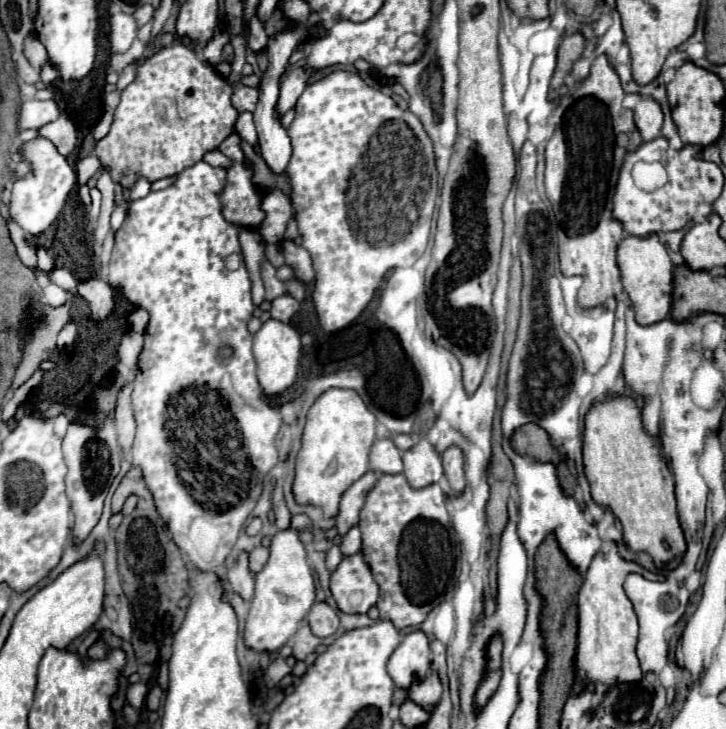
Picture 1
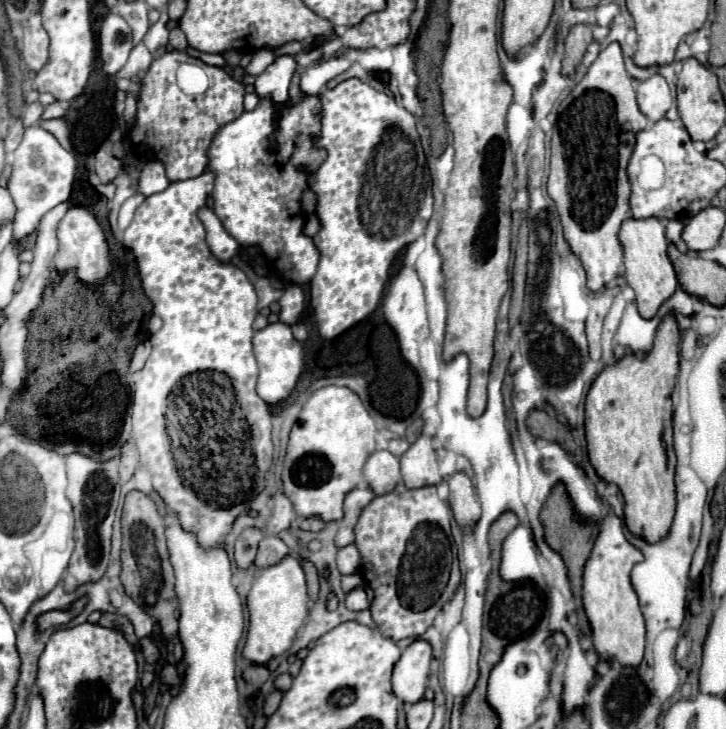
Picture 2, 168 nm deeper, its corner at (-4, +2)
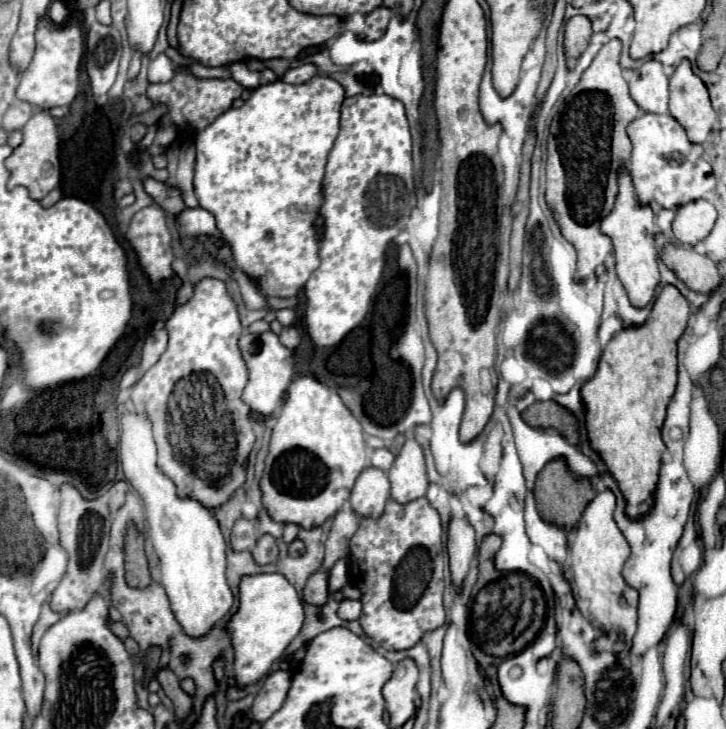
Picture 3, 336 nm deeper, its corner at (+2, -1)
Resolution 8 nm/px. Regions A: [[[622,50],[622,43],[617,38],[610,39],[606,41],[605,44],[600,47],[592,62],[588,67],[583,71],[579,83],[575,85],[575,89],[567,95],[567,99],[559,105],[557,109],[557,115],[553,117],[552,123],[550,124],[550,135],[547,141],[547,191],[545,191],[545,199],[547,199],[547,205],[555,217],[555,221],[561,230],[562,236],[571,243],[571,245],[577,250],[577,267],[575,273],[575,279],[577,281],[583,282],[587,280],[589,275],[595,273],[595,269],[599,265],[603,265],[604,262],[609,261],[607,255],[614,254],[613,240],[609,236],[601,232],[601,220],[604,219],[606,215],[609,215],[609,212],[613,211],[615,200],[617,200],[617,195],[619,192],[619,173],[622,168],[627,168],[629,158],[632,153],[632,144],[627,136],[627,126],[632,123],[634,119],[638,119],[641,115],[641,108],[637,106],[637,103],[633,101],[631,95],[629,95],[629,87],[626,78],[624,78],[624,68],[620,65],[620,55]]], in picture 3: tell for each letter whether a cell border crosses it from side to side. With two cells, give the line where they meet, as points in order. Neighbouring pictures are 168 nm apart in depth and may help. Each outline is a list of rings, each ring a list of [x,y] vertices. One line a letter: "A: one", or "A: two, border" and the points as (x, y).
A: one

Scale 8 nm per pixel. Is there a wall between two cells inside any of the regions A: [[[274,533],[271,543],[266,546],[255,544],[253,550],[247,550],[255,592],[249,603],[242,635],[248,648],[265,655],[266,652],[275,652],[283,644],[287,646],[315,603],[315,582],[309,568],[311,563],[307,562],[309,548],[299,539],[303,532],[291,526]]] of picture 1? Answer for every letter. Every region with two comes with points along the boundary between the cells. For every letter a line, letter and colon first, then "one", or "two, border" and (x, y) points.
A: two, border (267, 545), (268, 557), (261, 569), (254, 575)

